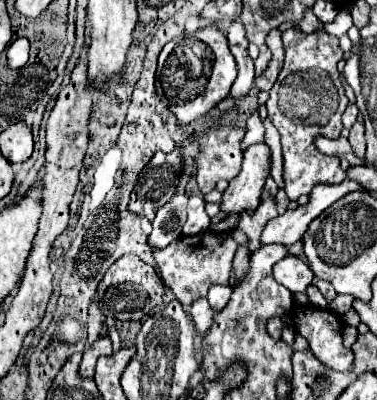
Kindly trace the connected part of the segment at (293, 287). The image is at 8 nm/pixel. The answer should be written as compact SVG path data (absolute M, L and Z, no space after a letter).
M285 257L273 267L273 275L277 283L287 287L291 293L305 291L307 285L313 281L313 271L303 263L301 257Z

